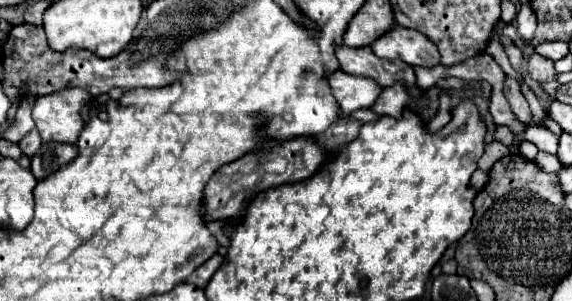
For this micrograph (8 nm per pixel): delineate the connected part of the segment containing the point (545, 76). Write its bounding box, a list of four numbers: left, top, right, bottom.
[528,53,556,83]

